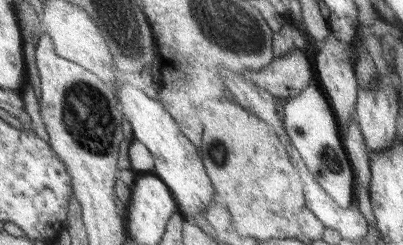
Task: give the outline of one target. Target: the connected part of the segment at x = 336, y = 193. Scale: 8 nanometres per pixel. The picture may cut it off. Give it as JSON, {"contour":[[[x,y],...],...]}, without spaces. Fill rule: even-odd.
{"contour":[[[314,82],[307,84],[297,95],[287,98],[283,102],[283,121],[287,138],[298,154],[301,155],[304,164],[313,179],[323,188],[327,195],[343,209],[351,207],[351,168],[341,141],[339,131],[333,119],[333,113],[327,105],[323,93],[317,89]]]}

